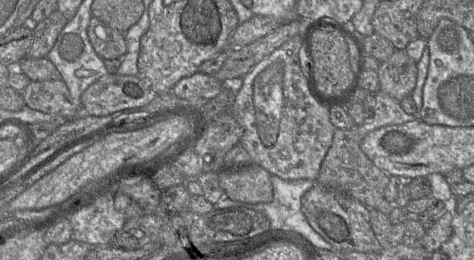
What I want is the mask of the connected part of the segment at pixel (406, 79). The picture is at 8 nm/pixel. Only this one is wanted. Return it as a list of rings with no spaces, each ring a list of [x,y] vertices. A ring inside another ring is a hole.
[[[396,50],[392,56],[380,64],[378,72],[379,90],[398,101],[411,95],[417,82],[417,63],[404,50]]]

